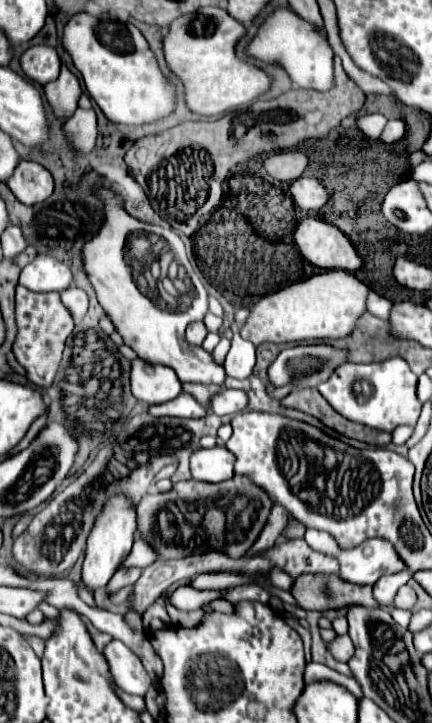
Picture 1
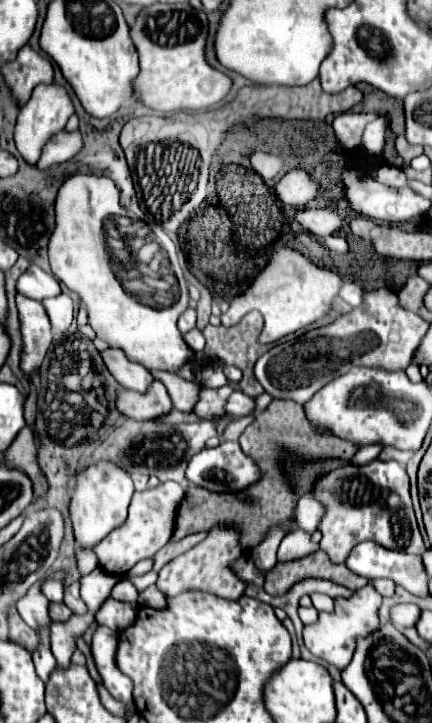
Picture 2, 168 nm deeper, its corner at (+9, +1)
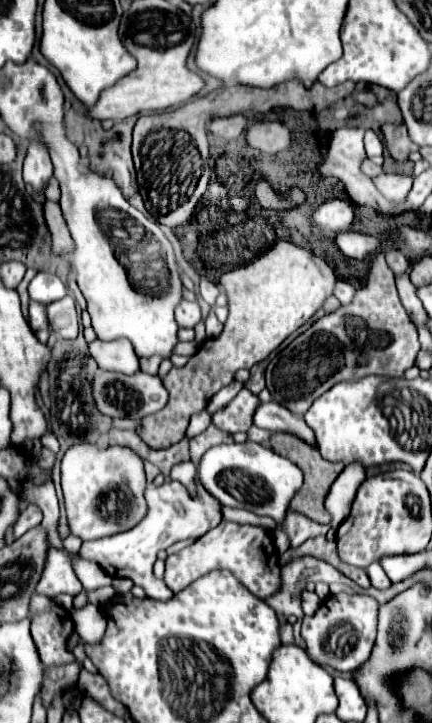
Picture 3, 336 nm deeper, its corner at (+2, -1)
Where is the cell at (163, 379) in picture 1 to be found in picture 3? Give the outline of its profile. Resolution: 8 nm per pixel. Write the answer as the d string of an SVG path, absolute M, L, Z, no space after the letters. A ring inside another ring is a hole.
M117 339L111 343L105 341L93 341L89 343L89 351L93 359L97 361L99 369L103 371L115 371L125 375L139 373L139 357L133 351L133 345L127 339Z

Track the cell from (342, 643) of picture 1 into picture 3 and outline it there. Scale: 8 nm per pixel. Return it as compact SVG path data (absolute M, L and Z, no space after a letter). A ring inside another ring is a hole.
M339 593L327 597L313 617L303 619L301 635L307 643L309 657L323 667L333 667L337 671L357 671L357 667L361 667L365 659L369 659L375 645L377 613L379 603L369 595Z

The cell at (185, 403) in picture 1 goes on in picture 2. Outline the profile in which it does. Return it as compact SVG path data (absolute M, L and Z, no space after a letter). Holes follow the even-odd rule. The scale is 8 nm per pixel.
M154 381L154 385L150 385L146 393L118 387L116 409L130 419L144 421L144 419L156 419L168 413L172 409L172 401L166 387L160 381Z

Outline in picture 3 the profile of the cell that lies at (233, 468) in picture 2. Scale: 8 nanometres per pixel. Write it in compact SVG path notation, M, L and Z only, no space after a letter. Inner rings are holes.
M251 441L229 443L211 447L203 455L197 467L197 477L205 487L205 491L211 493L219 503L247 509L257 515L273 517L277 521L277 533L273 533L275 547L279 553L285 553L285 549L289 549L289 539L285 539L285 533L281 531L279 525L285 519L289 499L297 493L297 489L303 483L303 473L295 467L295 463L259 443Z

